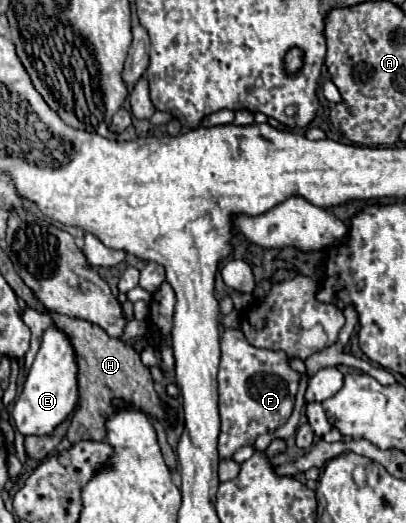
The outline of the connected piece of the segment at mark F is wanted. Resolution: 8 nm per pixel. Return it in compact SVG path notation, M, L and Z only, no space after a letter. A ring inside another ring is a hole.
M231 328L221 334L221 364L219 364L218 409L221 419L219 460L231 458L239 448L253 446L255 438L273 432L285 424L295 406L295 394L301 374L289 366L283 352L261 350L247 344L241 330Z

